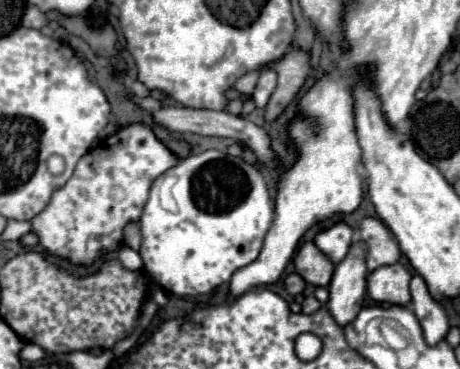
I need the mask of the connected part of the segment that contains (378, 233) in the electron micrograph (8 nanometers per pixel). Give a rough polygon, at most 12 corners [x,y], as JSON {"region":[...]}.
{"region":[[364,218],[356,238],[368,242],[370,272],[400,260],[394,234],[378,218]]}

